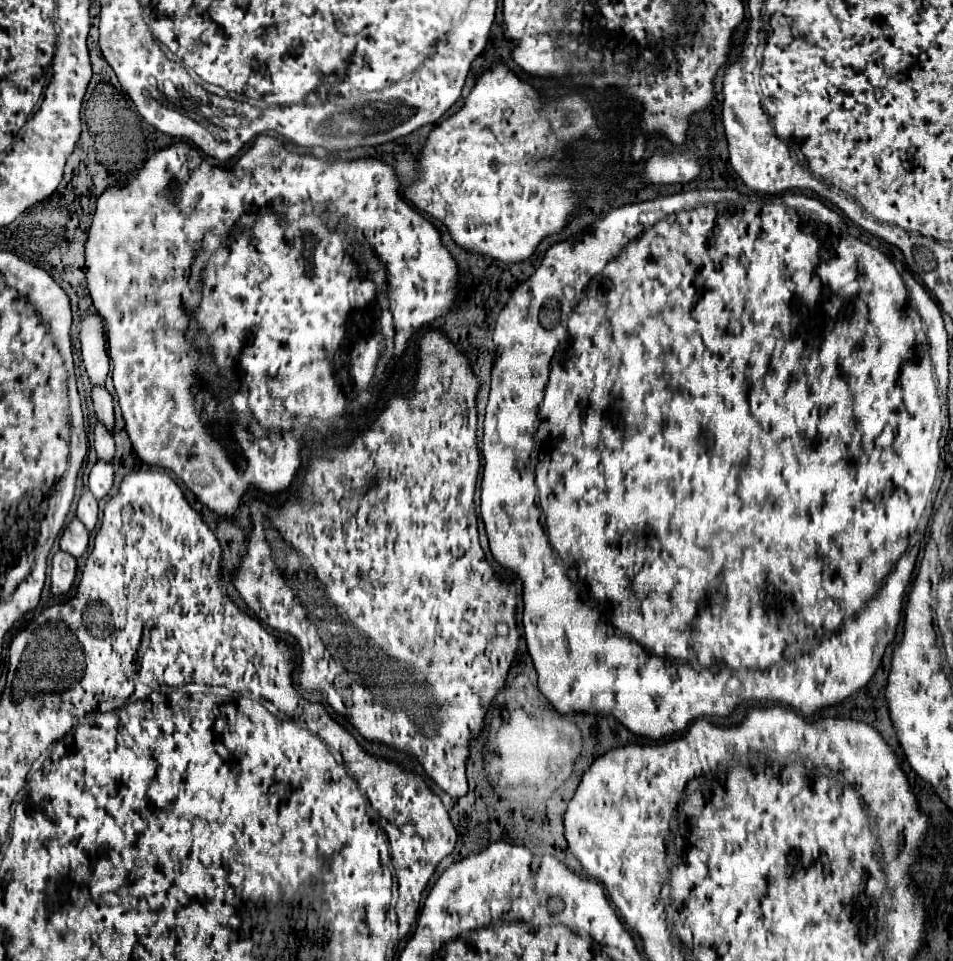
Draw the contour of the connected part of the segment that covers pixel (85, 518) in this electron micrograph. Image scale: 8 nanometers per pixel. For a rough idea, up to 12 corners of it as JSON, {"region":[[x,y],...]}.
{"region":[[84,492],[78,510],[78,520],[88,532],[98,522],[98,502],[90,492]]}

